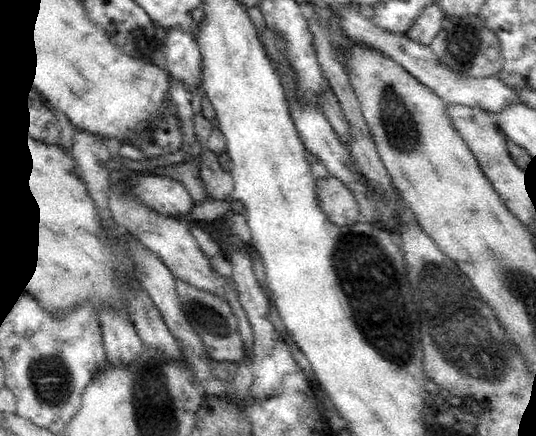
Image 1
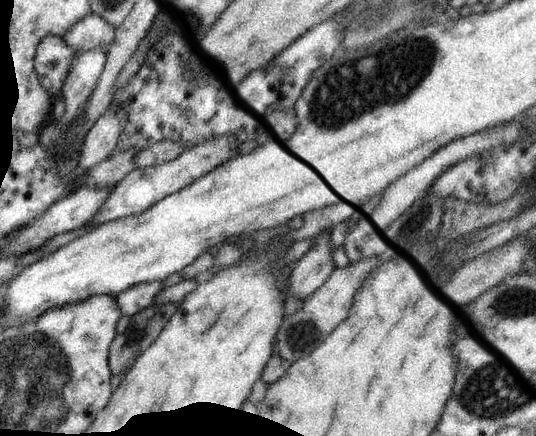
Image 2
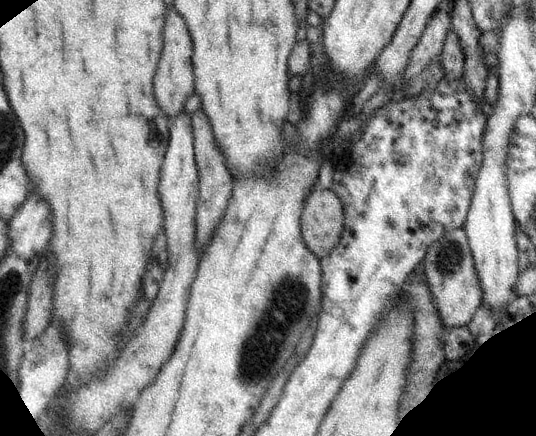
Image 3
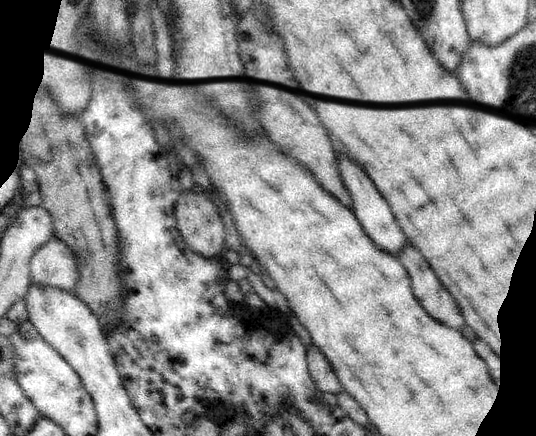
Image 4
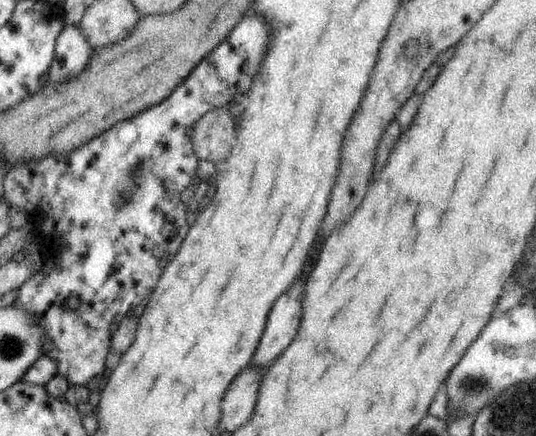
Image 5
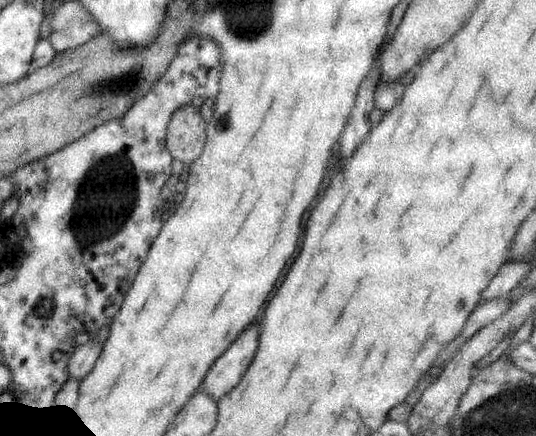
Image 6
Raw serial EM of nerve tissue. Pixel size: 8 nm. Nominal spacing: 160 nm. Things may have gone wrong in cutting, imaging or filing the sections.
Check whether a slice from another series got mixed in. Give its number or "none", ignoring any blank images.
none

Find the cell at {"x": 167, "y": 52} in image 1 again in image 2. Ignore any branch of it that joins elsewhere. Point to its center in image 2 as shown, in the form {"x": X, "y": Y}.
{"x": 138, "y": 298}

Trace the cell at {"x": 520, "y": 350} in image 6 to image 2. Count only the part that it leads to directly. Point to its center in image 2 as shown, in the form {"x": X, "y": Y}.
{"x": 500, "y": 383}

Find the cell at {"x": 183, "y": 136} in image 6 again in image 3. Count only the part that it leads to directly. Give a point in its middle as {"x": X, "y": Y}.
{"x": 323, "y": 211}

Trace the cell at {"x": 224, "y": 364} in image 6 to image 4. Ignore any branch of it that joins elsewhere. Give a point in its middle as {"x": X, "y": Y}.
{"x": 371, "y": 210}

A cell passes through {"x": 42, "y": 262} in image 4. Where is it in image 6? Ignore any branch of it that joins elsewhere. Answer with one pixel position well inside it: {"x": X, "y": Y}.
{"x": 71, "y": 26}

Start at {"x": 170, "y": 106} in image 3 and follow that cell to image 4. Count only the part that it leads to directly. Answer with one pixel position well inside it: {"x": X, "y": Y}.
{"x": 428, "y": 292}

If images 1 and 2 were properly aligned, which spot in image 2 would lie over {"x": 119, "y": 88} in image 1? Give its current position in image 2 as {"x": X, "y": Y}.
{"x": 201, "y": 350}

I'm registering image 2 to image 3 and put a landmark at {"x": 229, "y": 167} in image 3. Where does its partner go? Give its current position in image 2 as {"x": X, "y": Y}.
{"x": 317, "y": 219}

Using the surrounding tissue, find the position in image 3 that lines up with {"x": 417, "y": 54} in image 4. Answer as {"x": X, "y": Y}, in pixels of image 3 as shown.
{"x": 40, "y": 255}

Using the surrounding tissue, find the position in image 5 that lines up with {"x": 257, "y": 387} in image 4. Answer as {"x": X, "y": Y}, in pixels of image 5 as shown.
{"x": 100, "y": 254}

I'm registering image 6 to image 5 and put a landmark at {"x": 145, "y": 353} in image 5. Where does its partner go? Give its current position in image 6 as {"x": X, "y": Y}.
{"x": 116, "y": 357}

